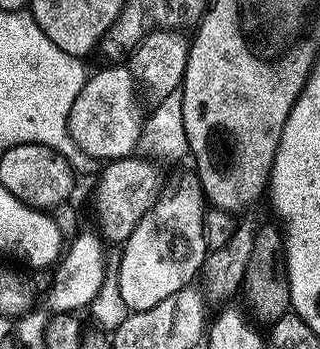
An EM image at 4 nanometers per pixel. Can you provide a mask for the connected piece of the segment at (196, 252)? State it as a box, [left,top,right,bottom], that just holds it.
[118,169,207,311]

